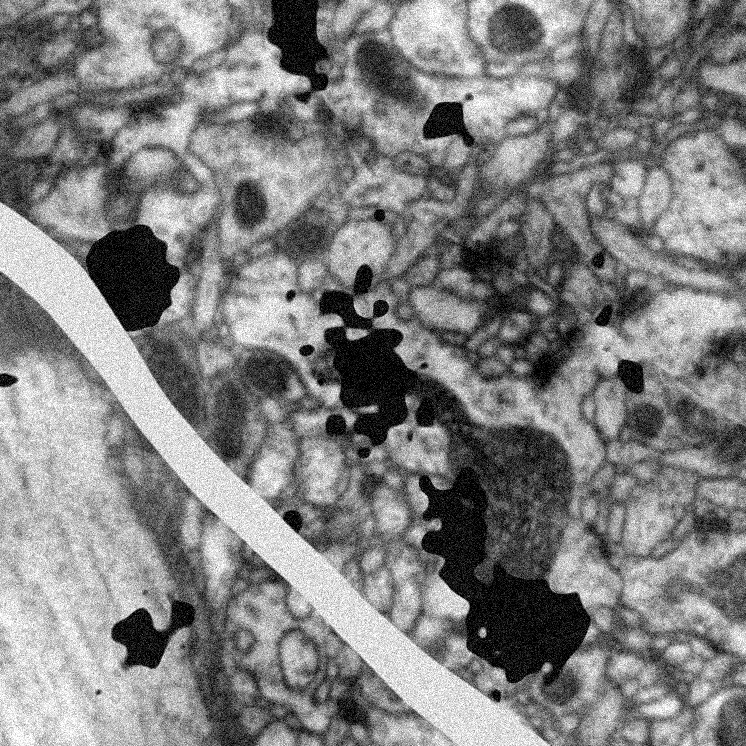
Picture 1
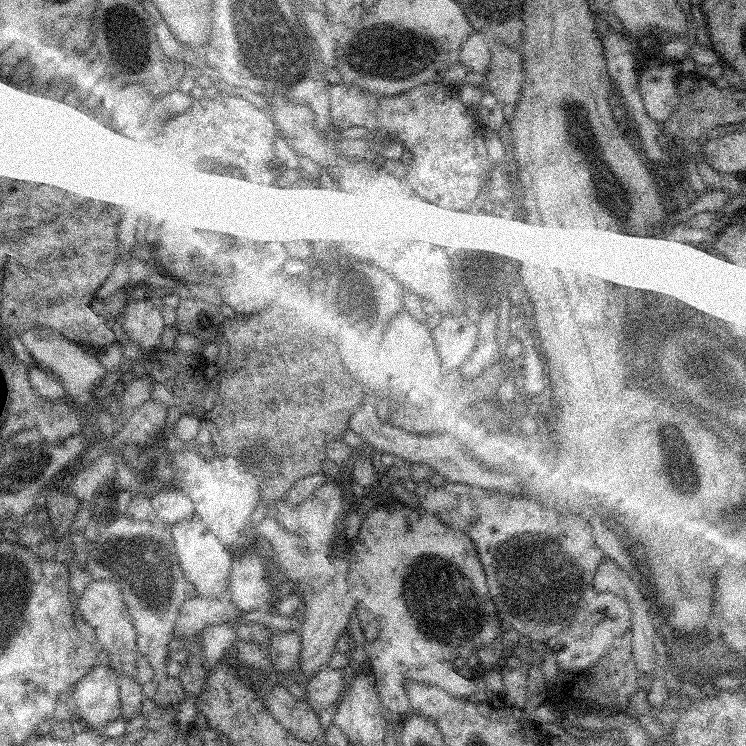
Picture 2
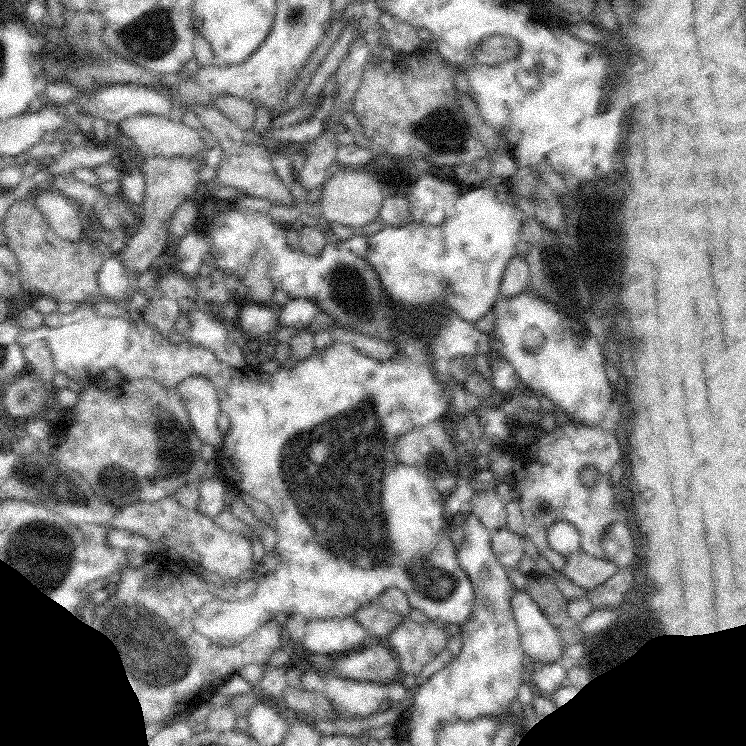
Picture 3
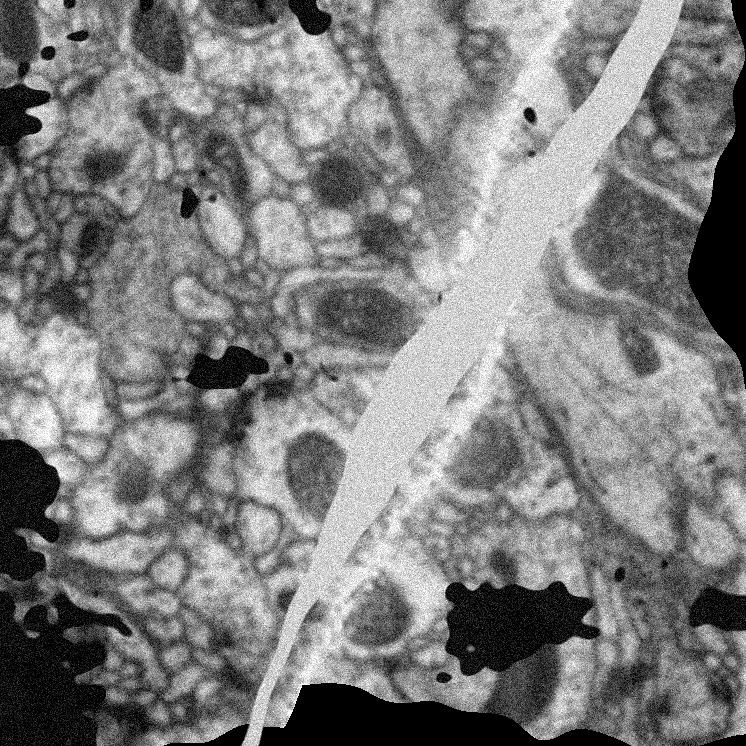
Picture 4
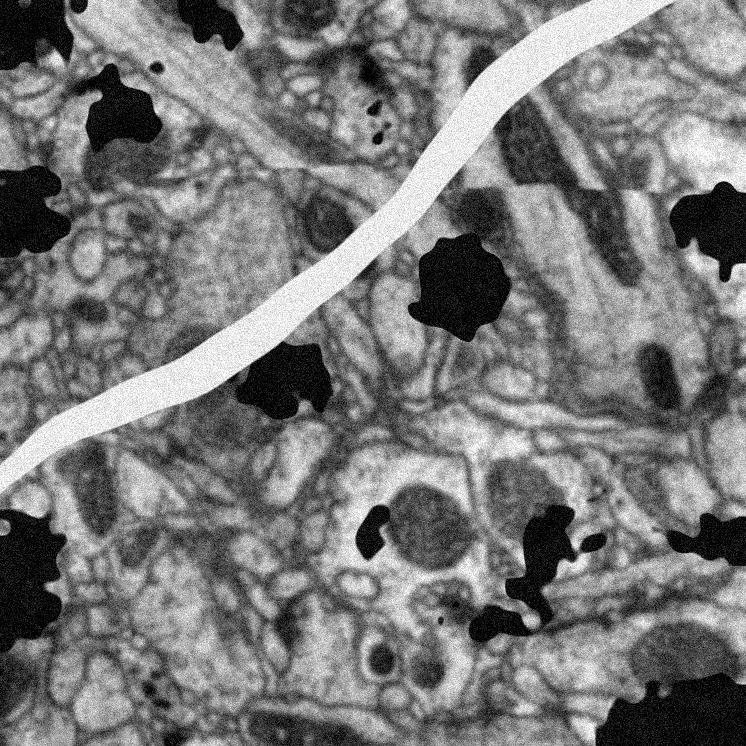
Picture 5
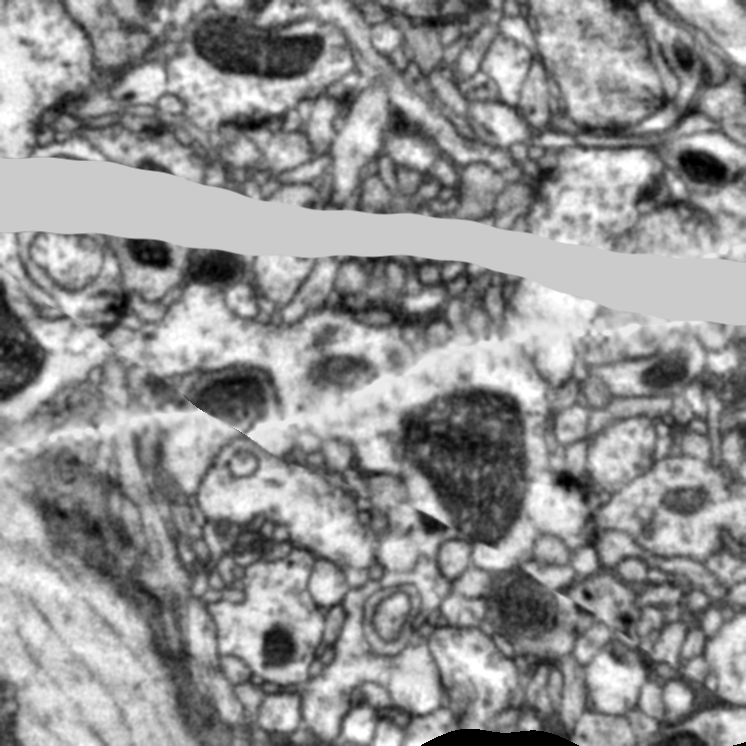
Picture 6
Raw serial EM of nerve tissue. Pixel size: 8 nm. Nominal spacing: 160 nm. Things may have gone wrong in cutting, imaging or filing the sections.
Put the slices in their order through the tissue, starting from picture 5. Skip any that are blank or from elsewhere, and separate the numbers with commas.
5, 2, 4, 6, 1, 3

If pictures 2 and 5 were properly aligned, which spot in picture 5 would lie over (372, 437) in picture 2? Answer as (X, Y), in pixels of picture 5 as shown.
(342, 366)

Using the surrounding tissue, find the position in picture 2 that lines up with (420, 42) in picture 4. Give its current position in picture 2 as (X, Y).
(553, 103)

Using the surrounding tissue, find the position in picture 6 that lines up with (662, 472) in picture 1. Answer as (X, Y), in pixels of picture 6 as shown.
(615, 389)

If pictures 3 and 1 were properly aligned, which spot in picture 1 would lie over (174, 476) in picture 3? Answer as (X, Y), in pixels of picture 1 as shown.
(654, 439)

